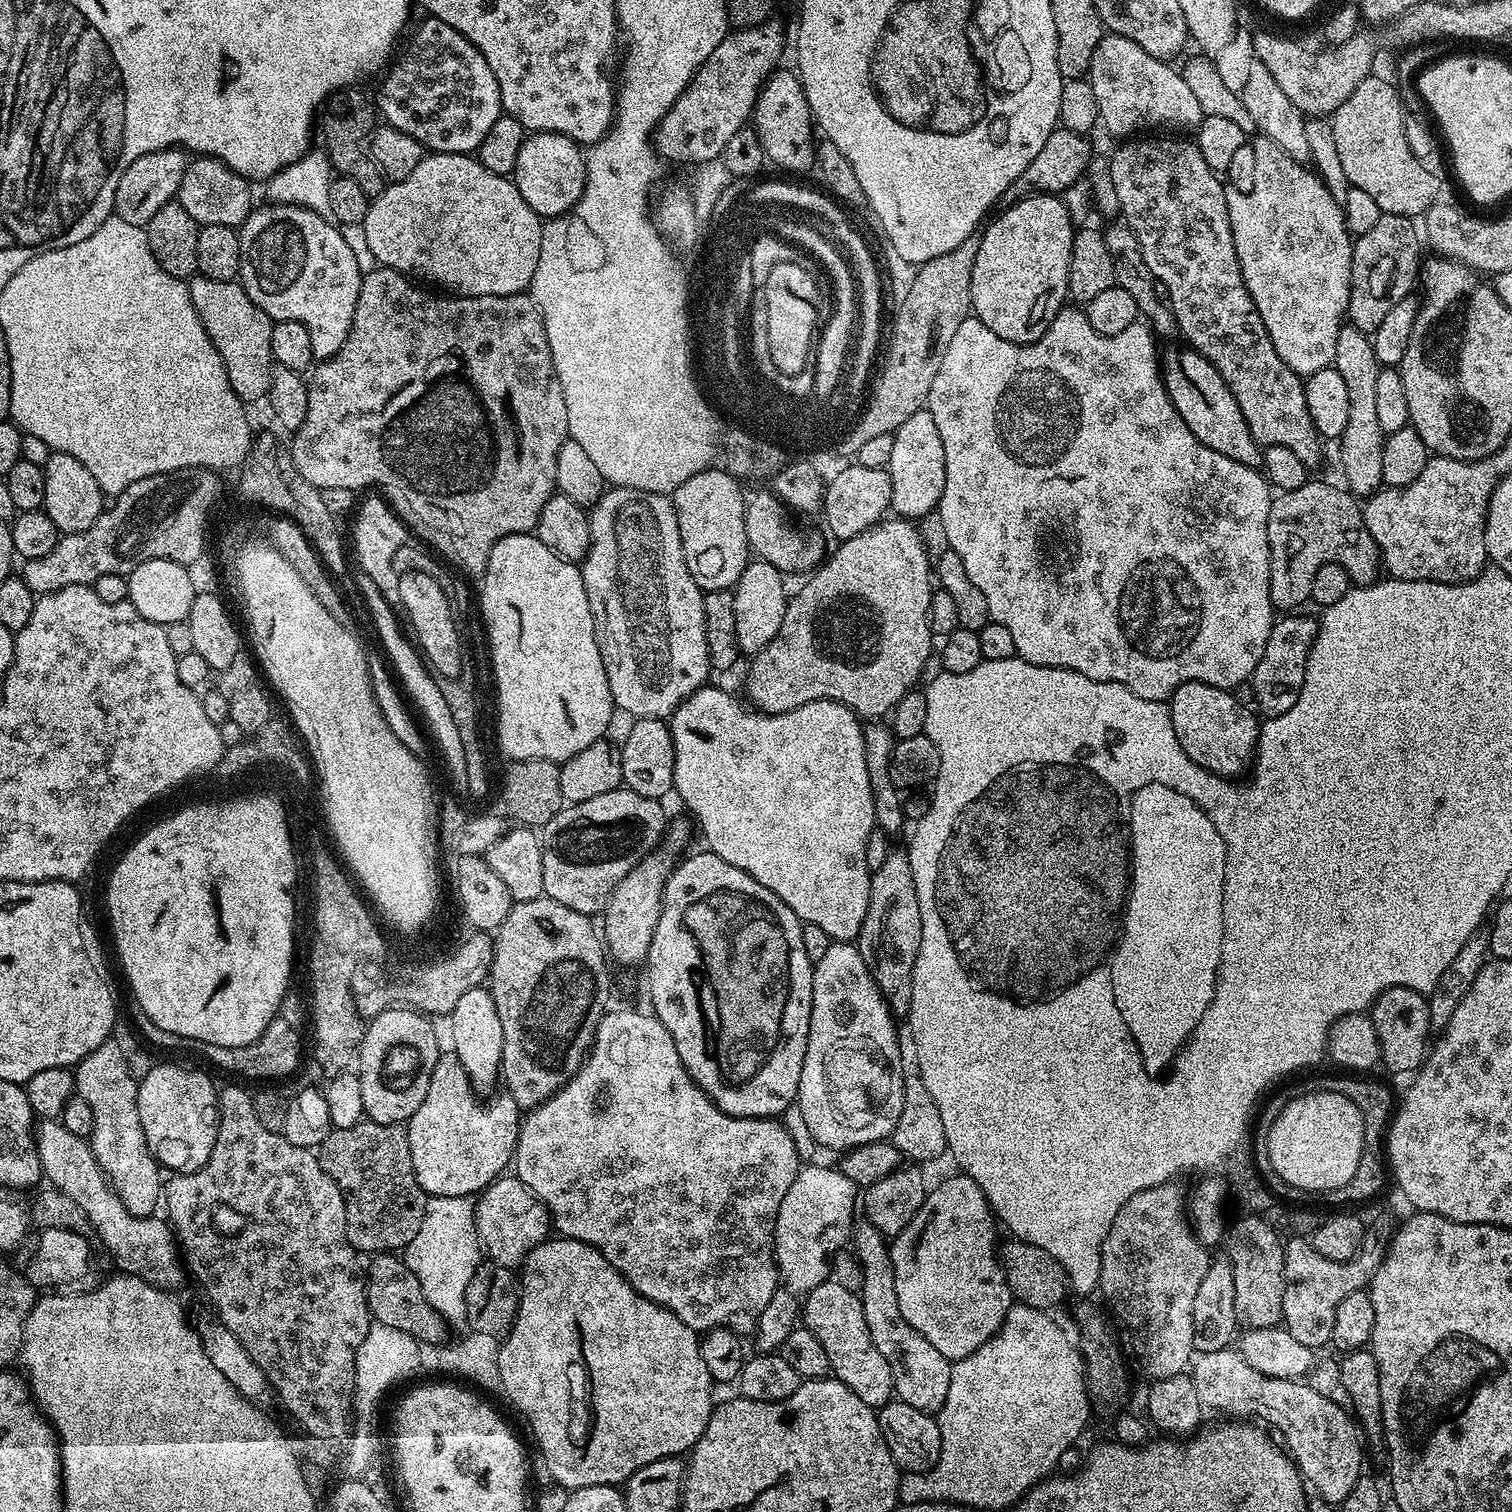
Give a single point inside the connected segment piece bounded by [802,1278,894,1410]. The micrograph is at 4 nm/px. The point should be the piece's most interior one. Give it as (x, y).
(833, 1313)

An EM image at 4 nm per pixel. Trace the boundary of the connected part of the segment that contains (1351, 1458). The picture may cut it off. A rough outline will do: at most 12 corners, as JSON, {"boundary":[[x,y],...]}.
{"boundary":[[1231,1347],[1191,1361],[1205,1409],[1261,1416],[1339,1506],[1365,1471],[1357,1421]]}

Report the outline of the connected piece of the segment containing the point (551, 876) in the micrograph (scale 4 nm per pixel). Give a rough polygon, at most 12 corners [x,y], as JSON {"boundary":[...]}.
{"boundary":[[621,786],[542,828],[544,895],[587,916],[660,847]]}

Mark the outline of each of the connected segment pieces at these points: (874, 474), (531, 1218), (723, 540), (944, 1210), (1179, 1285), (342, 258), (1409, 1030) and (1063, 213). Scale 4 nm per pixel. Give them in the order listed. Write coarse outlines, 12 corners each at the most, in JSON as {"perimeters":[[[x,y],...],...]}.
{"perimeters":[[[852,462],[827,481],[822,517],[837,541],[889,515],[887,468]],[[512,1174],[479,1193],[476,1233],[513,1270],[554,1228],[548,1207]],[[713,466],[670,499],[692,581],[748,565],[741,481]],[[963,1174],[891,1237],[902,1318],[953,1362],[1014,1303]],[[1179,1183],[1102,1242],[1099,1291],[1152,1380],[1194,1356],[1209,1249]],[[297,204],[253,207],[239,283],[302,322],[317,361],[352,329],[362,273],[345,233]],[[1388,988],[1370,1009],[1383,1067],[1415,1073],[1430,1051],[1425,993]],[[1056,194],[979,233],[972,312],[1033,344],[1065,307],[1077,229]]]}

